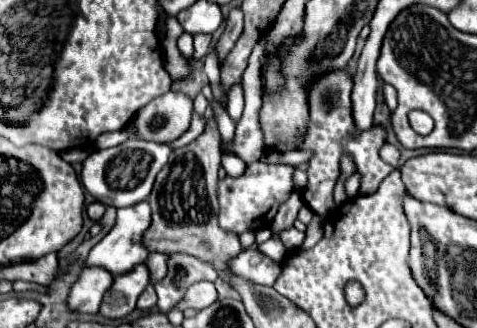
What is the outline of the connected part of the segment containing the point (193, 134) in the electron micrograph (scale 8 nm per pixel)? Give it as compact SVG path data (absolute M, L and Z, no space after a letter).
M194 111L192 122L187 132L185 132L183 136L179 136L179 138L177 138L175 142L167 142L167 146L171 146L171 150L173 150L173 148L181 148L181 146L187 146L202 134L202 132L204 131L204 126L204 117L199 116Z

